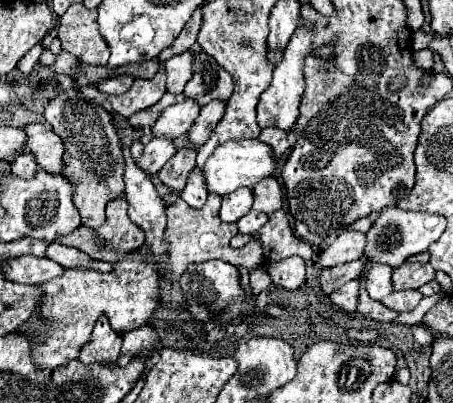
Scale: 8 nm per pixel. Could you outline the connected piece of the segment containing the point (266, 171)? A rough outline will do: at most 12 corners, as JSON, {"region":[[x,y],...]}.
{"region":[[228,140],[202,168],[206,190],[226,196],[274,174],[260,140]]}

